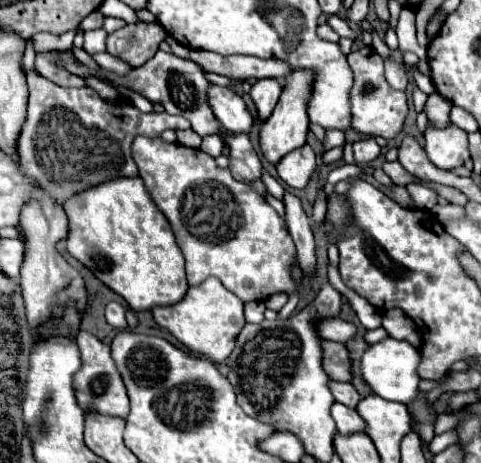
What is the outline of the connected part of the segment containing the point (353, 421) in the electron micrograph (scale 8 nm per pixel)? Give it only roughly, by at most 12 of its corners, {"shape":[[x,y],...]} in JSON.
{"shape":[[331,406],[331,416],[341,434],[363,432],[365,422],[355,410]]}

